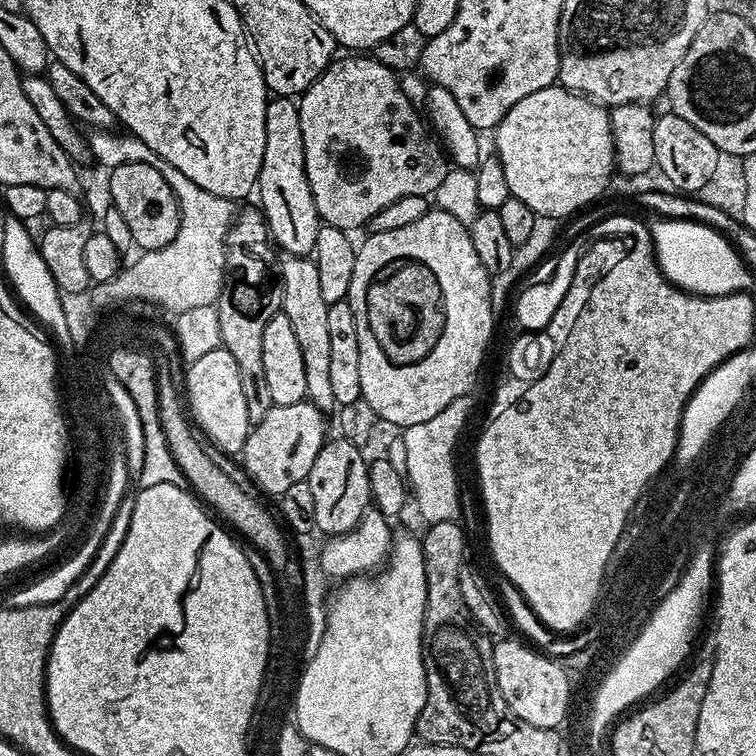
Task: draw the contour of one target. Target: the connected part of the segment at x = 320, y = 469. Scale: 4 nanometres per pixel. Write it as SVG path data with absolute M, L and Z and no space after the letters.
M343 438L325 439L322 450L318 450L318 458L314 458L314 466L310 466L307 482L314 497L315 531L325 532L325 537L341 536L364 517L372 504L370 494L370 478L368 477L369 461L364 460L361 445Z

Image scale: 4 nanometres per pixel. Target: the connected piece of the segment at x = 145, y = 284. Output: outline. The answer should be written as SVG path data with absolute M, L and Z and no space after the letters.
M96 130L91 133L90 145L92 160L101 168L113 169L130 162L142 162L146 166L154 166L162 178L166 178L166 186L176 196L176 201L180 207L180 225L178 234L166 246L161 248L149 248L139 253L140 257L133 262L132 268L121 267L120 273L112 280L108 280L108 296L125 296L128 302L135 300L145 300L148 304L157 304L160 308L165 308L171 314L179 314L186 310L197 309L198 306L213 306L220 297L220 292L226 283L226 261L224 259L224 239L230 230L232 221L236 219L238 211L237 205L226 198L218 198L218 194L210 194L210 190L202 190L202 186L197 186L195 182L190 182L178 166L170 166L166 158L154 154L146 142L142 142L137 136L123 134L115 136L117 133L112 130Z

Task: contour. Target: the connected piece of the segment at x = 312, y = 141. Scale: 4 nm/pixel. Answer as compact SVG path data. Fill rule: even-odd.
M348 54L345 56L348 56L345 60L333 59L332 63L328 65L328 69L299 97L298 107L300 121L302 122L302 146L306 158L306 178L310 182L310 194L314 194L314 206L318 210L323 223L335 228L353 230L352 228L360 228L363 224L365 227L374 218L374 214L378 214L378 210L386 210L386 206L390 206L390 202L398 202L398 198L406 198L410 194L431 197L436 191L436 187L449 172L450 164L442 151L441 145L434 139L425 117L420 112L421 117L416 113L411 98L404 93L404 88L400 85L399 80L401 77L391 68L383 65L382 62L373 59L371 55Z

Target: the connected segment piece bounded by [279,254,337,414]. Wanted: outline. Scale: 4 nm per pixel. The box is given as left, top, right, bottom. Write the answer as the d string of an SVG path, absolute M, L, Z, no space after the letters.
M284 254L279 257L279 261L282 278L282 310L286 318L290 318L290 326L294 329L294 334L298 337L298 347L302 350L302 363L306 369L306 390L308 391L306 399L314 406L318 406L321 412L328 414L337 407L337 403L330 383L330 338L328 337L328 316L326 314L329 305L326 298L322 298L322 282L318 279L318 266L315 259L308 256Z

